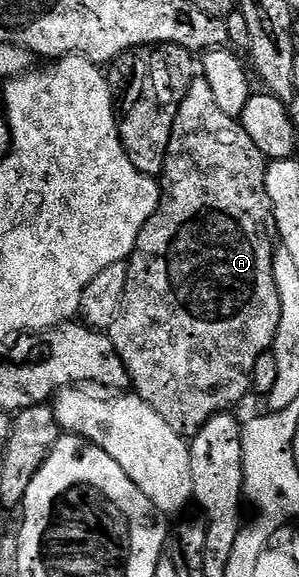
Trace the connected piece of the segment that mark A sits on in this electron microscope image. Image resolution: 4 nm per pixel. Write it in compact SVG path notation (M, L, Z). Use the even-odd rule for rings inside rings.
M196 77L189 85L173 121L173 133L161 176L159 208L151 214L137 237L135 249L127 263L127 284L123 289L123 300L109 329L111 340L125 365L134 394L145 400L161 417L165 417L165 425L169 425L178 435L184 437L194 436L211 416L231 409L235 399L241 398L247 390L252 390L255 366L261 353L272 350L275 345L281 321L281 297L277 293L277 281L273 277L277 228L275 210L267 192L267 164L268 160L261 153L261 149L257 149L249 133L245 133L242 122L236 116L221 113L221 109L217 109L217 100L213 97L213 89L209 89L209 81Z

